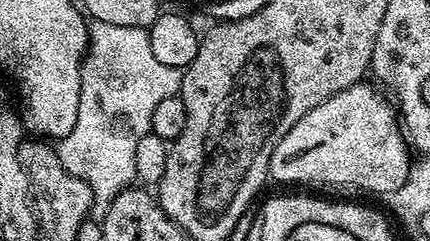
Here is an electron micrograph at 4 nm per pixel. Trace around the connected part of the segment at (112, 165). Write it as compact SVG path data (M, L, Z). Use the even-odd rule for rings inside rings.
M92 22L89 27L87 53L83 57L81 69L81 101L77 125L63 139L58 140L57 150L61 165L81 177L89 185L91 198L96 204L106 205L136 182L133 157L141 137L152 134L151 122L157 105L167 98L179 95L179 86L183 83L183 71L178 67L161 65L156 44L146 30L141 27L109 25Z

